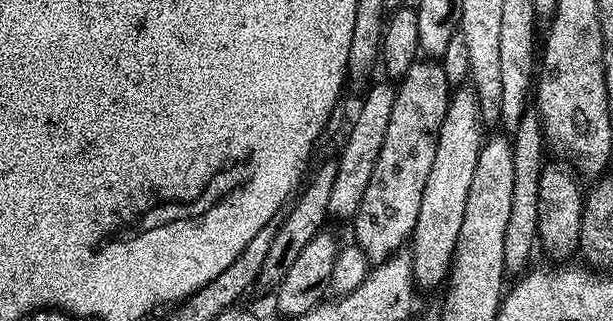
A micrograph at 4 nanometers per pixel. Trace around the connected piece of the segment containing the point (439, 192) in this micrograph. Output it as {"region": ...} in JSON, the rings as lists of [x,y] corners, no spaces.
{"region":[[[470,87],[455,88],[444,115],[444,123],[440,123],[432,171],[428,171],[428,183],[424,183],[424,195],[420,198],[420,215],[416,215],[414,235],[408,242],[410,266],[421,284],[434,285],[449,274],[457,235],[464,220],[468,189],[484,142],[482,129],[484,122],[480,115],[477,92]]]}

